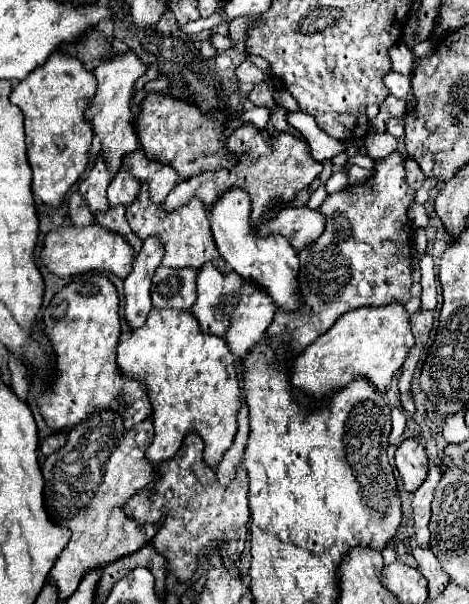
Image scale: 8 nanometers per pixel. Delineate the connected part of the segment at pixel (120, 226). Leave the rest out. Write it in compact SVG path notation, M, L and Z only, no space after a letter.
M112 207L112 209L104 211L104 213L96 213L96 221L98 221L102 227L106 227L106 229L110 229L110 231L116 231L116 233L120 233L122 237L126 237L126 239L132 243L134 253L140 251L142 241L136 237L136 233L132 233L132 229L130 229L130 225L128 225L128 221L126 221L126 217L124 217L124 207Z

